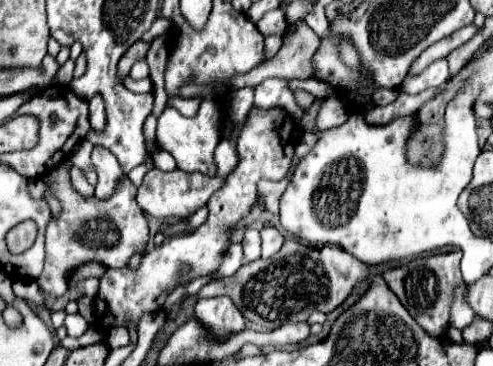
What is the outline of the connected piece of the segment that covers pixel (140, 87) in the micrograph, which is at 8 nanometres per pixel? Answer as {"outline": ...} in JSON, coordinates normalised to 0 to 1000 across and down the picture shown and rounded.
{"outline":[[[260,205],[249,219],[249,230],[258,243],[274,249],[274,254],[298,254],[298,249],[310,243],[310,227],[306,227],[304,213],[274,221]]]}

